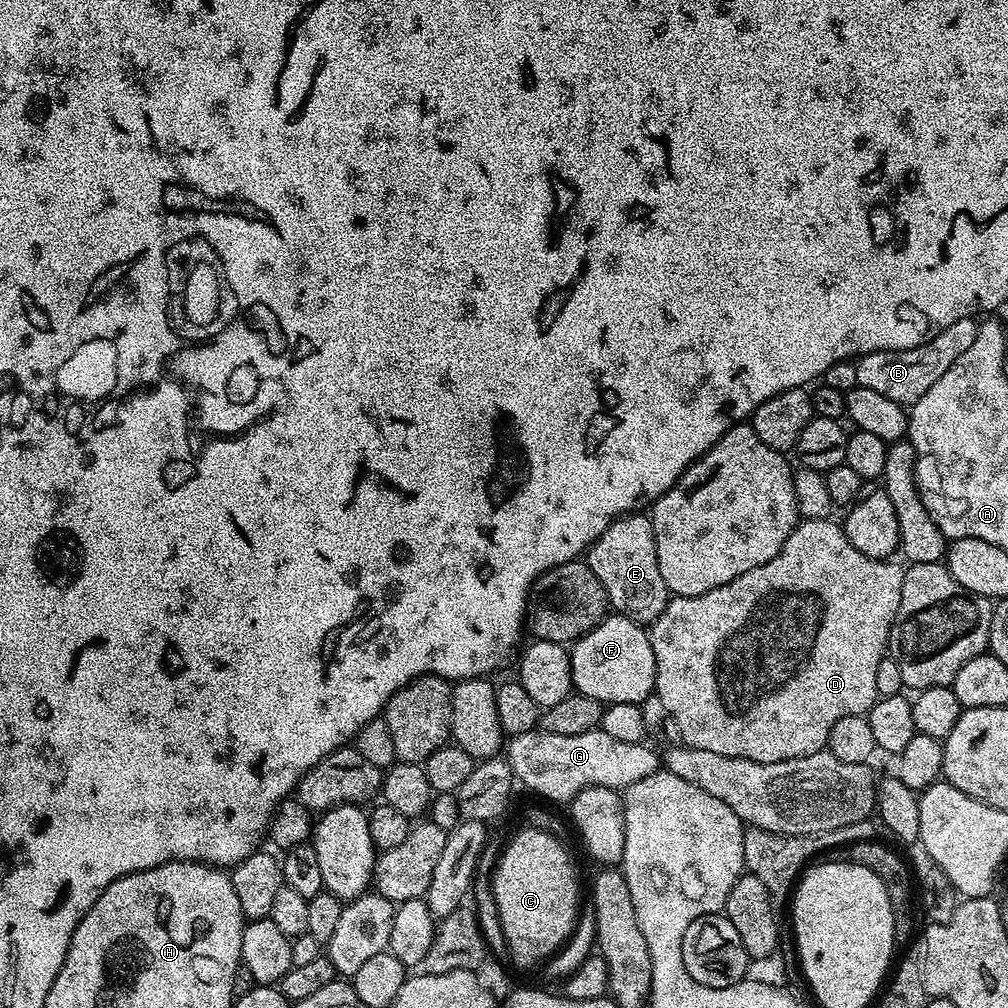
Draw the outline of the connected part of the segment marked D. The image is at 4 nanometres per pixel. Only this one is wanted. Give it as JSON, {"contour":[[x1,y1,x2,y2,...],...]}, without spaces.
{"contour":[[801,519,796,529,786,538,782,550,770,562,762,566,754,566,754,570,746,570,746,574,738,574,734,582,726,582,726,586,718,586,706,594,697,596,672,596,668,604,658,614,658,618,650,625,652,649,656,659,655,699,660,699,662,707,668,711,670,719,676,723,685,745,698,750,711,750,714,754,722,754,730,758,746,758,750,762,782,762,790,758,802,758,815,752,827,749,828,735,834,722,847,716,862,716,873,708,878,699,878,662,888,652,888,635,892,629,894,618,898,614,898,602,902,602,902,582,904,568,892,564,891,559,875,560,862,550,854,550,854,546,846,538,843,527,835,524,835,519,806,520]]}

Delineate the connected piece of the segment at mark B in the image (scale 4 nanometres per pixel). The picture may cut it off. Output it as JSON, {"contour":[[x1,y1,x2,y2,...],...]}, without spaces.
{"contour":[[975,319,959,320,946,326,942,334,930,338,930,342,922,346,910,350,882,350,859,357,855,361,858,385,866,390,875,390,890,398,890,402,911,406,926,394,926,390,930,390,930,386,934,386,934,382,938,382,938,378,942,378,942,374,946,374,946,370,950,370,950,366,954,366,954,362,958,362,958,358,962,358,962,354,966,354,966,350,970,350,974,338,978,338,979,329,980,324]]}

